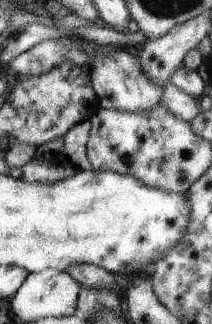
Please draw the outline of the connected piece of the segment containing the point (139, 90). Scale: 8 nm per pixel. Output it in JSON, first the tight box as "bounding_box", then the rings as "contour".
{"bounding_box":[88,47,163,113],"contour":[[[126,47],[120,49],[114,48],[114,51],[106,57],[96,55],[92,59],[92,67],[88,77],[90,85],[94,88],[94,93],[98,98],[98,107],[126,111],[126,113],[138,113],[138,111],[150,111],[152,107],[156,107],[160,102],[163,87],[152,83],[152,79],[146,79],[146,75],[140,71],[140,63],[136,61],[136,51],[132,53]]]}

